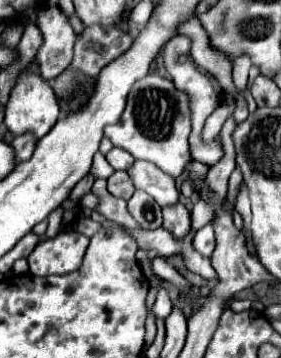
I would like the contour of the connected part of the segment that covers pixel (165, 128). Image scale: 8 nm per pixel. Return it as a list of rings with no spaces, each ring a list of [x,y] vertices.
[[[148,74],[132,86],[122,118],[118,124],[106,128],[106,138],[114,146],[128,150],[134,158],[152,162],[168,176],[178,178],[192,160],[188,150],[188,136],[192,130],[190,120],[192,114],[188,94],[178,90],[172,80]]]

